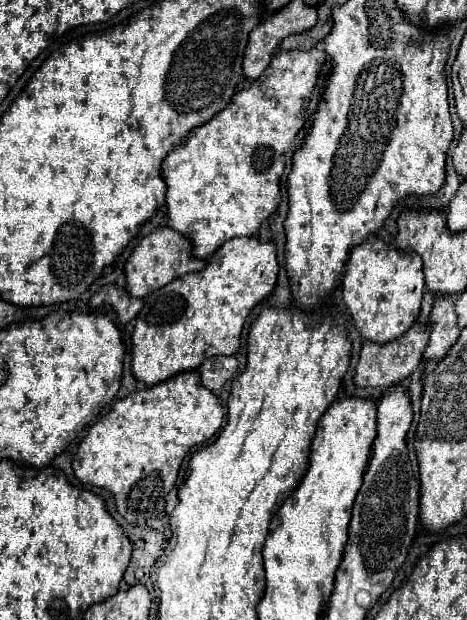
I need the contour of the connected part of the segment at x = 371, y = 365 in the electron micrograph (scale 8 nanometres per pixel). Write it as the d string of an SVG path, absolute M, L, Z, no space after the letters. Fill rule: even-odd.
M415 321L415 325L407 333L403 333L399 339L393 339L385 345L365 341L363 349L361 349L361 355L359 355L359 363L357 363L355 383L359 387L375 387L375 389L381 389L381 391L391 387L391 385L401 383L421 363L421 357L423 357L423 351L427 347L427 343L429 343L429 325L419 323L419 321Z

